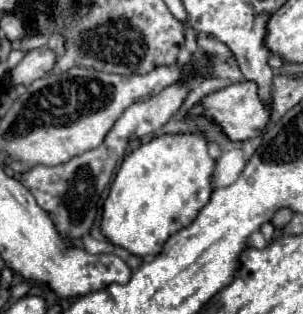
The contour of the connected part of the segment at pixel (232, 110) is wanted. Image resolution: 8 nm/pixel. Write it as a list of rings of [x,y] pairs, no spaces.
[[[239,82],[233,86],[227,86],[215,94],[209,94],[199,106],[195,106],[191,112],[191,116],[197,114],[209,114],[211,118],[215,118],[215,122],[223,128],[223,132],[233,140],[249,140],[259,136],[267,124],[271,122],[271,108],[263,104],[263,100],[257,94],[257,84],[255,82]]]

